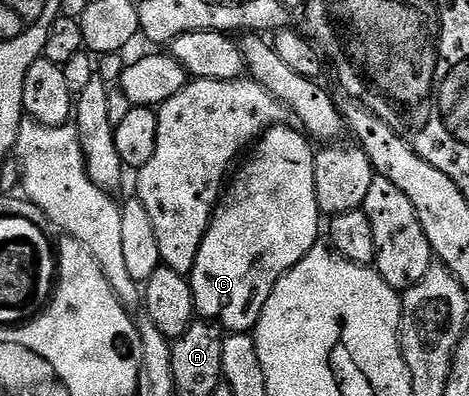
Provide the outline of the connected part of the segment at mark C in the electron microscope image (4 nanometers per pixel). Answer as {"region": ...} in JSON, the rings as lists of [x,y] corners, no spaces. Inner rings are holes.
{"region":[[[281,123],[273,125],[271,129],[265,129],[255,142],[254,148],[247,154],[247,157],[249,156],[248,162],[241,167],[240,174],[236,178],[234,178],[235,176],[231,178],[230,184],[226,189],[226,201],[228,197],[228,205],[221,204],[216,212],[213,213],[212,224],[209,225],[206,235],[202,239],[202,247],[198,247],[198,259],[194,263],[190,274],[192,294],[194,295],[194,303],[196,304],[195,312],[201,318],[213,323],[219,323],[225,330],[234,333],[248,333],[249,331],[255,330],[258,319],[262,315],[262,307],[266,303],[266,299],[270,299],[270,291],[274,291],[278,279],[282,279],[285,273],[289,273],[318,244],[322,237],[322,221],[320,225],[322,214],[318,207],[316,192],[314,191],[314,163],[316,162],[314,145],[299,128],[293,127],[293,129],[287,129],[286,126],[287,124]]]}

